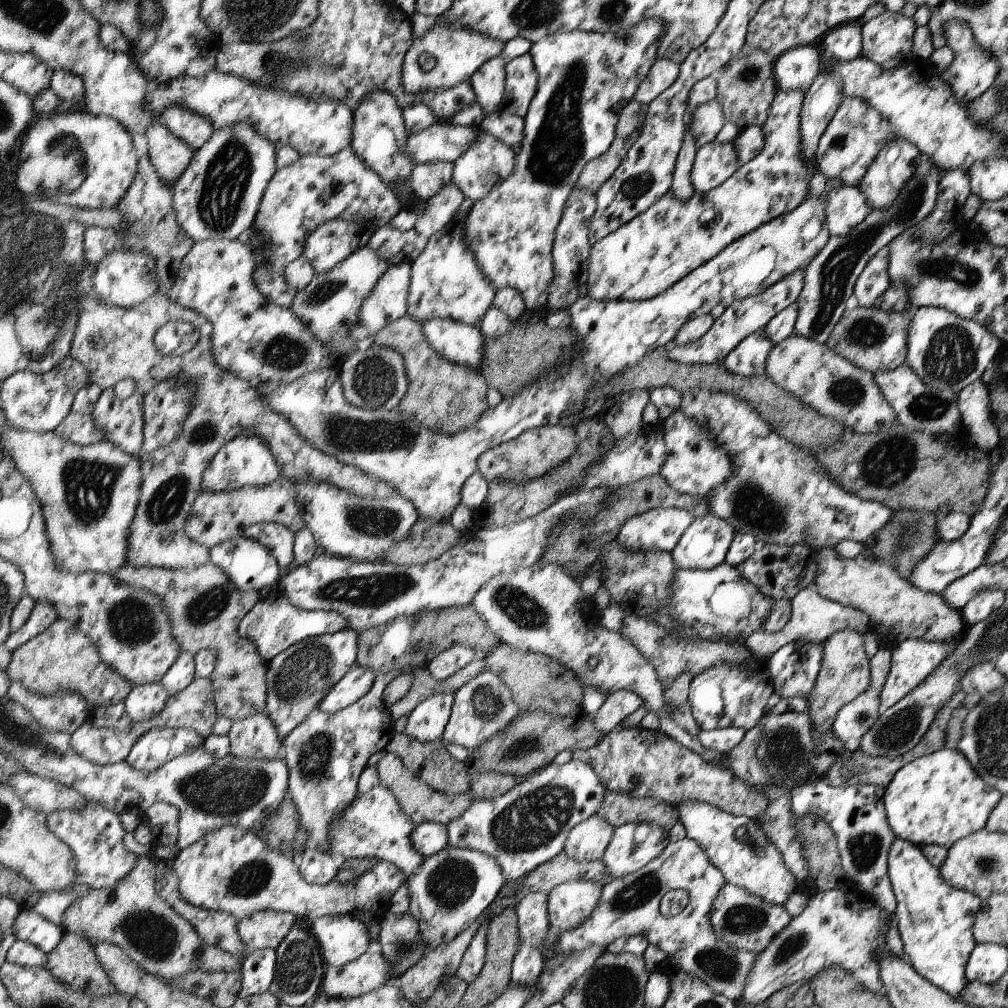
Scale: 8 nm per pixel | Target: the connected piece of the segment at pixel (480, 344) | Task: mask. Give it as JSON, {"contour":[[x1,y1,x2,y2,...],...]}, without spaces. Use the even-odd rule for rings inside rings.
{"contour":[[451,318,420,321,428,344,453,363,478,369,483,365,485,337,476,325]]}

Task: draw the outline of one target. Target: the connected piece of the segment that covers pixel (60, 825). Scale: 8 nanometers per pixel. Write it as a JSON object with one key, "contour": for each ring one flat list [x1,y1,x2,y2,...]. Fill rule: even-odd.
{"contour":[[87,800,82,811,56,811,49,816,49,822,52,830,64,839,74,852,78,885,88,885,92,889,111,889,123,881,139,861,137,855,128,851,122,843,126,832,119,814,102,803]]}

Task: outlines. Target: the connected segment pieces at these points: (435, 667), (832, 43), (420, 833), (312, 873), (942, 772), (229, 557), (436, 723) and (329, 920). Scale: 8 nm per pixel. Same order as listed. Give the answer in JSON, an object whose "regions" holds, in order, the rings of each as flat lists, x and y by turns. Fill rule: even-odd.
{"regions":[[[450,644,447,649,436,655,426,666,432,678,437,681,446,681,448,677,456,674,458,670,464,668,474,658,480,656,470,647]],[[858,21,837,26,824,38,826,52,838,61,851,61,863,52,863,38,860,38]],[[430,821,422,825,415,825,411,841,412,846,427,859,448,846,450,831,447,829,447,825]],[[308,845,297,860,299,870,309,883,326,884,335,878,339,867,328,852,319,851]],[[944,747,903,766,885,788,882,800,888,824,896,837,921,847,940,845,950,848,961,838,985,828,1002,795,980,778,967,755,958,749]],[[244,536,234,537,213,546,210,549,209,560,214,566,225,570,228,578,231,578,231,581,235,582,241,591,261,591,264,588,272,587,278,584,282,575,281,568,271,551,262,543,254,539,247,539]],[[452,693,428,697,406,717,403,733,423,743,442,740,454,699]],[[350,913,319,918,310,932,319,942,326,967,341,967,355,961,372,943,366,923]]]}

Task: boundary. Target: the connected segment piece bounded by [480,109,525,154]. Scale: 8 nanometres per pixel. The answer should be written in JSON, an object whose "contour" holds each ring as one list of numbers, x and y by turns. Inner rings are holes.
{"contour":[[502,109,485,115,480,124,482,130,492,133,497,139,514,148,516,154,524,138,524,127,522,117,511,115]]}

